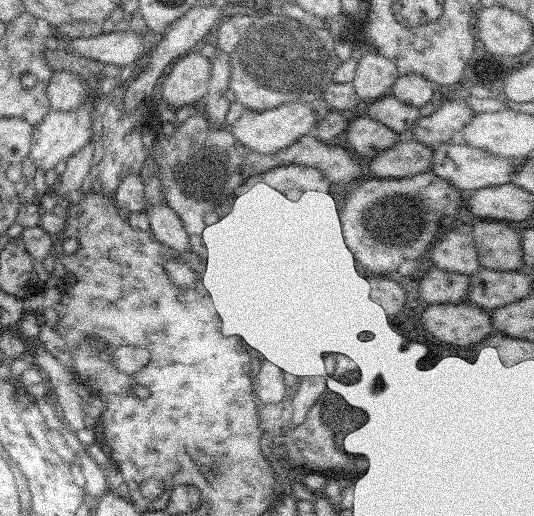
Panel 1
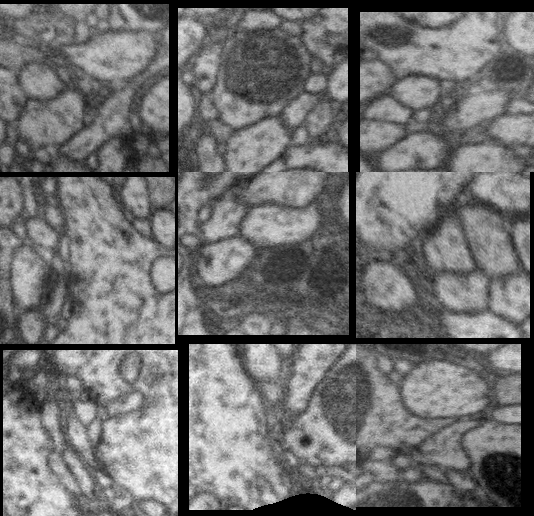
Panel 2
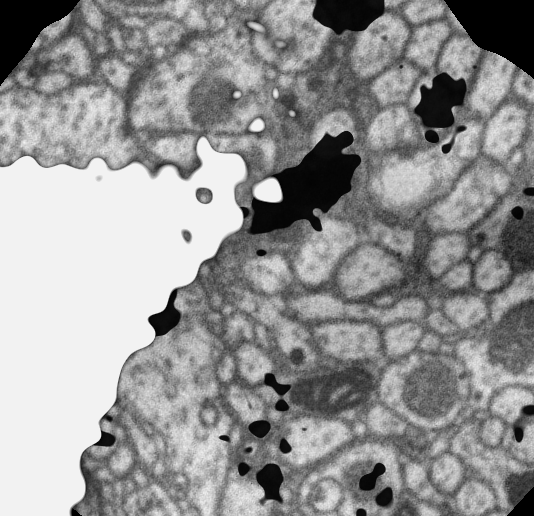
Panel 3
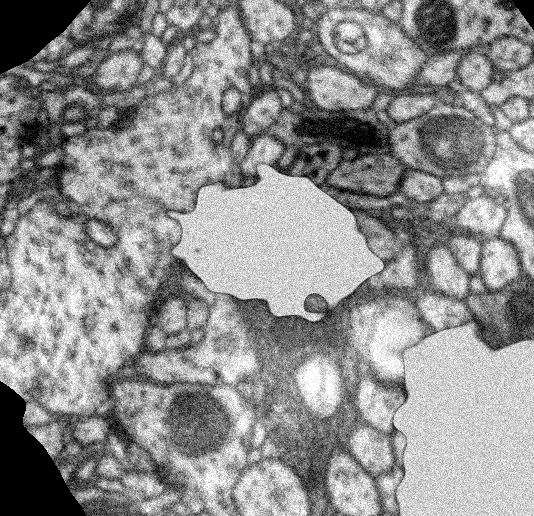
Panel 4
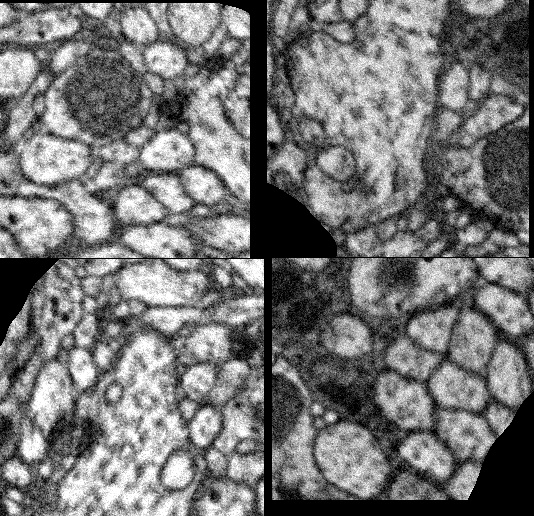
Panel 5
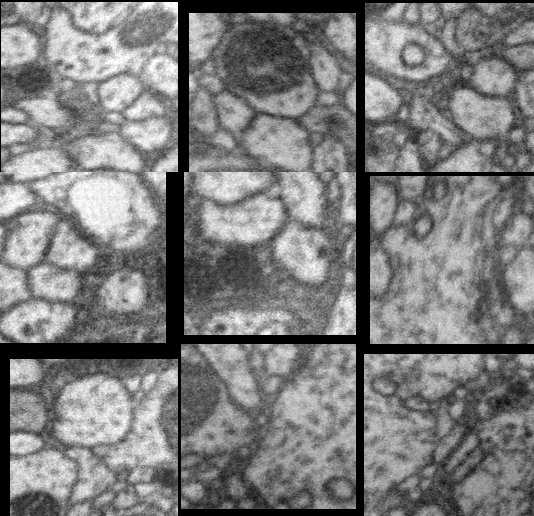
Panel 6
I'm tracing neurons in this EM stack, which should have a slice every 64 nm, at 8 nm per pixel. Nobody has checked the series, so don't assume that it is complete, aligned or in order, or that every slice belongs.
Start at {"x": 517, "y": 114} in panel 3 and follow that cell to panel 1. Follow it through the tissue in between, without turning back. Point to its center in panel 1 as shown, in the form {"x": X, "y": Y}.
{"x": 469, "y": 169}

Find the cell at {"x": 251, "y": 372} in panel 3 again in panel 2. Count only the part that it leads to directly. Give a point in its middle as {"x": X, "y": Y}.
{"x": 166, "y": 228}

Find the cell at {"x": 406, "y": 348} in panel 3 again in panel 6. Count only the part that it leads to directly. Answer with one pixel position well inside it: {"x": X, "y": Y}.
{"x": 233, "y": 114}

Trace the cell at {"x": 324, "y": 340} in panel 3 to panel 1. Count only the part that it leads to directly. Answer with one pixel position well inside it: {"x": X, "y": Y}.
{"x": 267, "y": 132}

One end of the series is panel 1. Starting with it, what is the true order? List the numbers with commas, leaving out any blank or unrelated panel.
1, 5, 2, 6, 4, 3

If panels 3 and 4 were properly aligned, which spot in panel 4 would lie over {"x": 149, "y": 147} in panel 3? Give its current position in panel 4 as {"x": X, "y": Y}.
{"x": 135, "y": 363}

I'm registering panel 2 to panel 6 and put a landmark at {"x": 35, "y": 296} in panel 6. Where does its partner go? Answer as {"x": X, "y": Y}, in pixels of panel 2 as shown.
{"x": 491, "y": 309}

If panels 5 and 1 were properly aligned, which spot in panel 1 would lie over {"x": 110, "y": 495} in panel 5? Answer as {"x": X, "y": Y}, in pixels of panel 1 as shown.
{"x": 122, "y": 320}

